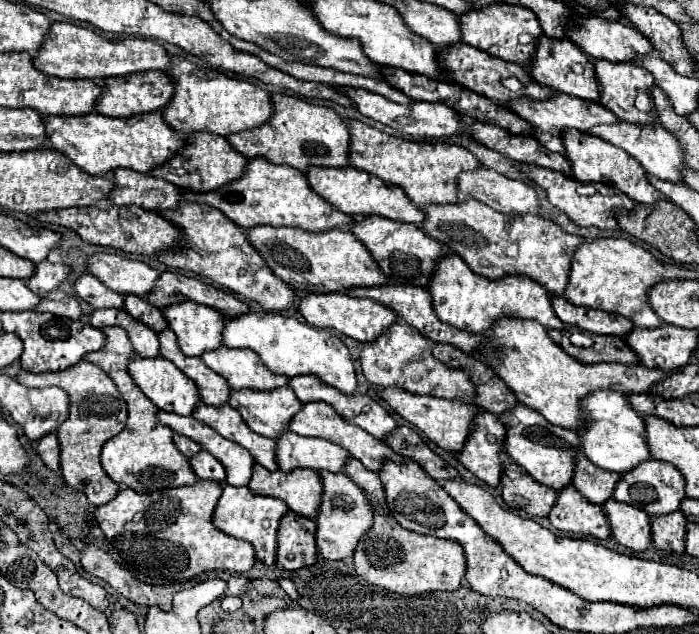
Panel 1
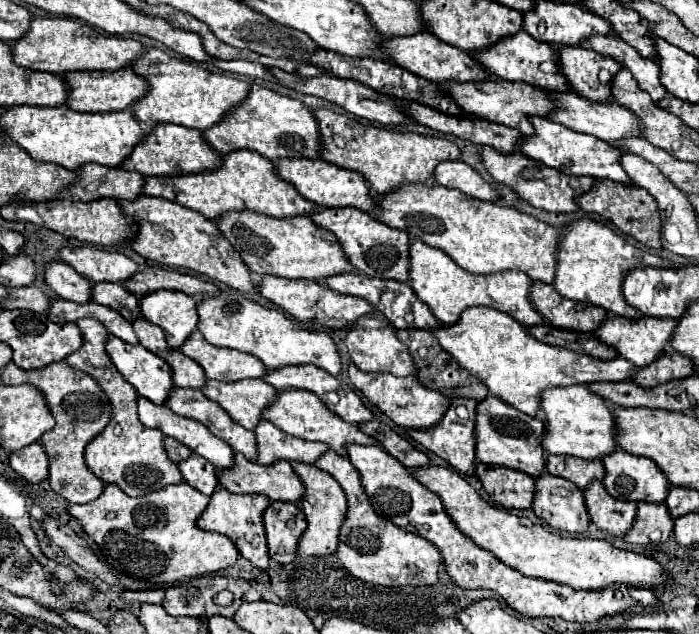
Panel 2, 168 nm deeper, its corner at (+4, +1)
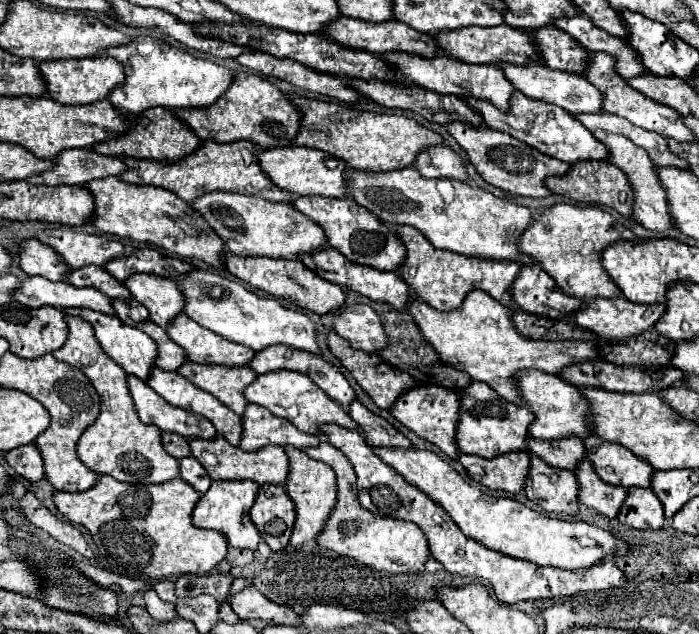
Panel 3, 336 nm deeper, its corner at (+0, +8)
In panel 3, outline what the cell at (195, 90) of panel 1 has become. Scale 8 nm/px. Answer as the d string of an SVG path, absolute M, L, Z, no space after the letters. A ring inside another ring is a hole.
M152 35L134 37L128 45L110 47L108 55L118 59L126 69L126 81L110 93L114 107L128 111L132 117L152 107L166 109L204 109L216 103L234 81L234 71L212 63L210 59L196 59L188 51L176 49L170 43Z

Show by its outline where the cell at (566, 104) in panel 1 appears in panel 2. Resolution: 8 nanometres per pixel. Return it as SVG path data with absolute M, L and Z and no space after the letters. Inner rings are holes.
M488 80L488 82L444 82L442 92L450 94L460 110L466 114L474 114L478 118L486 118L496 124L504 124L516 128L520 134L530 136L532 126L528 116L548 116L554 110L550 98L540 90L526 82L508 82L508 80Z

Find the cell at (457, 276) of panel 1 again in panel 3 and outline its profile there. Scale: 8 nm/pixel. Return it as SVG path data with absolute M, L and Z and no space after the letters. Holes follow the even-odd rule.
M398 225L396 233L406 245L406 261L400 265L398 275L410 285L418 299L428 303L438 311L454 311L462 305L466 295L474 289L486 291L490 297L506 305L508 309L516 309L512 301L512 283L518 277L522 265L516 261L490 261L490 259L474 259L462 257L452 251L436 249L418 229L408 225Z

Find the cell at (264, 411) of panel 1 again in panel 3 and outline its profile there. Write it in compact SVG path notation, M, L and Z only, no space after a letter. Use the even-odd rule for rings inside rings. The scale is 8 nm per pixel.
M186 361L178 373L182 373L196 387L218 397L226 407L234 413L244 415L248 399L244 397L244 389L258 377L250 367L220 367L220 365L200 365L194 361Z

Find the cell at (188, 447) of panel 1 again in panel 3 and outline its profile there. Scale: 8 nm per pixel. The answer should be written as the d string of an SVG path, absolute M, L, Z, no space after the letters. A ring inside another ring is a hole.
M162 433L162 443L164 443L164 449L174 457L174 459L184 459L184 457L190 457L192 451L190 451L190 445L188 441L182 437L182 435L174 435L174 433Z

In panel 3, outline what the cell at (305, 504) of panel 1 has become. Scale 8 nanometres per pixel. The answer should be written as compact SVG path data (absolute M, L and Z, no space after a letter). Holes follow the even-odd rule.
M218 435L214 441L190 439L190 449L192 449L192 455L204 465L204 469L208 471L208 475L212 479L224 479L224 481L250 479L250 481L260 483L260 485L266 485L266 483L268 485L286 485L286 479L290 473L288 455L278 445L270 445L270 447L256 451L256 453L248 453L248 451L242 451L240 447L226 443L226 439L222 439L222 435Z

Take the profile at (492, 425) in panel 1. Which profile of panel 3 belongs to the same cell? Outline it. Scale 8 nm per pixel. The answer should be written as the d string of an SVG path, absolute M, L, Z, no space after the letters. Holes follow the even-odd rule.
M418 385L416 389L404 393L394 407L390 409L390 413L402 423L406 425L410 431L414 431L418 437L434 443L436 447L440 447L450 459L458 461L460 453L458 453L458 445L456 445L456 425L458 425L458 411L460 411L460 399L462 393L446 389L446 387L438 387L438 385Z

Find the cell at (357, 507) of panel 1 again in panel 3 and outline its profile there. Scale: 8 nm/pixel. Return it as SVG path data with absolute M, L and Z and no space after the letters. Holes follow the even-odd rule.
M286 447L284 451L290 459L290 477L286 481L286 493L296 505L296 525L294 525L290 543L294 547L300 547L306 541L316 541L318 535L322 533L322 527L326 525L326 519L328 519L330 511L334 511L334 503L338 501L338 487L336 487L332 467L326 467L324 463L310 459L300 449Z

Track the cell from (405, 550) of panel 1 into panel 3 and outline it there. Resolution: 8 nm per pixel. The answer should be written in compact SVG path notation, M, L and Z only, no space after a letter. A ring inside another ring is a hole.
M320 441L318 447L306 449L306 453L330 465L338 477L338 503L326 521L324 531L316 539L318 545L344 555L352 557L358 563L376 569L376 571L388 571L388 573L422 573L426 561L430 559L430 547L426 543L426 535L422 535L422 529L416 527L416 523L390 519L390 517L378 517L374 513L368 513L356 497L356 475L352 469L352 463L338 451L332 443Z

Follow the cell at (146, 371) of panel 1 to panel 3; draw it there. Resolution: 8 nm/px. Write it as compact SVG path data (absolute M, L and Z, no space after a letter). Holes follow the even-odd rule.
M66 309L64 313L66 315L78 315L78 317L84 317L86 321L90 321L94 325L94 333L96 333L96 339L102 345L102 349L128 375L136 375L142 381L146 381L150 377L150 371L154 369L154 359L158 359L158 347L154 347L154 341L150 337L146 337L142 331L138 331L136 327L124 325L118 317L104 315L104 313L98 313L98 311L90 311L90 309Z

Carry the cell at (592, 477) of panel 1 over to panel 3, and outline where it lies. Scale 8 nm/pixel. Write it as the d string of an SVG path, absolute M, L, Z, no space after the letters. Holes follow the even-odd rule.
M530 437L528 441L530 441L528 449L532 453L536 453L540 459L544 459L550 467L574 471L578 467L578 463L586 457L584 441L578 437L558 439L558 441L534 441Z

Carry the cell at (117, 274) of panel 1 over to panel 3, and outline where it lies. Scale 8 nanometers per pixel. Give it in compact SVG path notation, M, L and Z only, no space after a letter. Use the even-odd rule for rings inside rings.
M52 229L40 231L36 237L52 247L68 263L68 267L104 267L112 259L126 257L126 249L120 241L112 241L100 235L80 233L72 229Z

